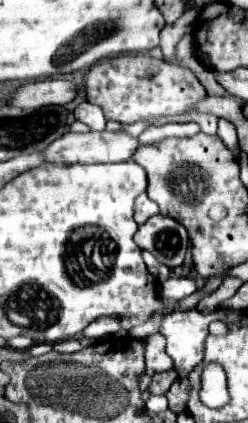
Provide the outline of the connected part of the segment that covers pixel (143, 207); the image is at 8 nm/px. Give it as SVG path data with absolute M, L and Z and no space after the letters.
M145 194L139 196L139 200L135 202L135 220L137 220L137 224L143 224L145 220L149 220L155 214L159 214L159 206L153 204Z

